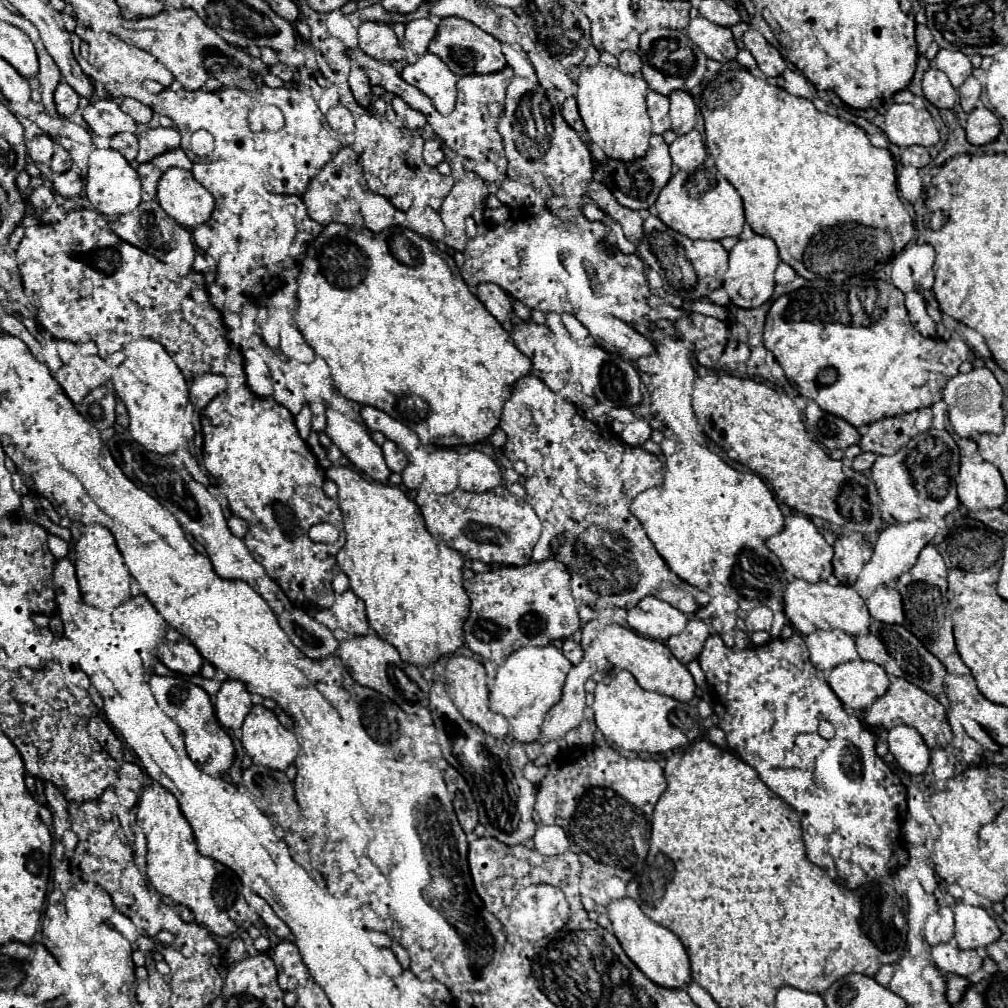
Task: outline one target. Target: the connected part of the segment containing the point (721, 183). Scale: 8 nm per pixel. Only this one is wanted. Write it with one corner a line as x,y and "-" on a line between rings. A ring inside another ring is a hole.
708,158
694,170
678,170
660,192
656,202
658,218
676,232
696,240
722,240
726,236
738,238
744,230
744,208
738,192
718,172
714,160

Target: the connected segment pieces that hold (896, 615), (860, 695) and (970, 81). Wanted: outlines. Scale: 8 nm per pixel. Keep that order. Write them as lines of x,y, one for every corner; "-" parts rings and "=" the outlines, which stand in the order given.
878,586
866,600
866,608
870,616
878,622
902,622
900,596
892,586
=
848,660
846,664
838,664
828,672
828,686
836,698
852,710
870,706
886,692
888,684
890,680
886,672
880,666
864,660
=
974,76
966,78
966,82
958,88
960,106
962,106
962,110
964,110
964,112
970,112
970,110
974,108
974,104
976,104
976,102
978,102
978,98
980,98
980,92
982,92
980,82
978,82

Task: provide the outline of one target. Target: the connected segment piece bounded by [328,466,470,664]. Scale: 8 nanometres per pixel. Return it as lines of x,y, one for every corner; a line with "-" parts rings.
332,466
328,470
328,478
332,478
338,484
338,502
340,502
340,510
344,512
344,532
346,532
346,544
340,548
338,552
338,566
340,570
350,578
352,582
352,590
366,602
368,606
368,616
370,616
370,624
372,630
380,636
384,636
392,646
398,648
402,660
412,662
412,664
430,664
438,654
450,654
460,646
460,632
462,632
462,622
468,614
470,608
470,598
466,596
466,590
462,588
462,554
454,548
448,548
442,544
442,540
436,540
434,536
430,536
424,526
422,526
422,516
420,510
413,500
410,500
405,491
400,486
388,484
388,482
376,482
370,480
357,470
352,470
348,466

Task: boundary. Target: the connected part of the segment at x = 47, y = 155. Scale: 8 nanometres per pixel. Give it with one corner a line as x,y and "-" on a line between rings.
40,134
28,142
28,154
32,162
48,162
54,154
54,140
48,134

